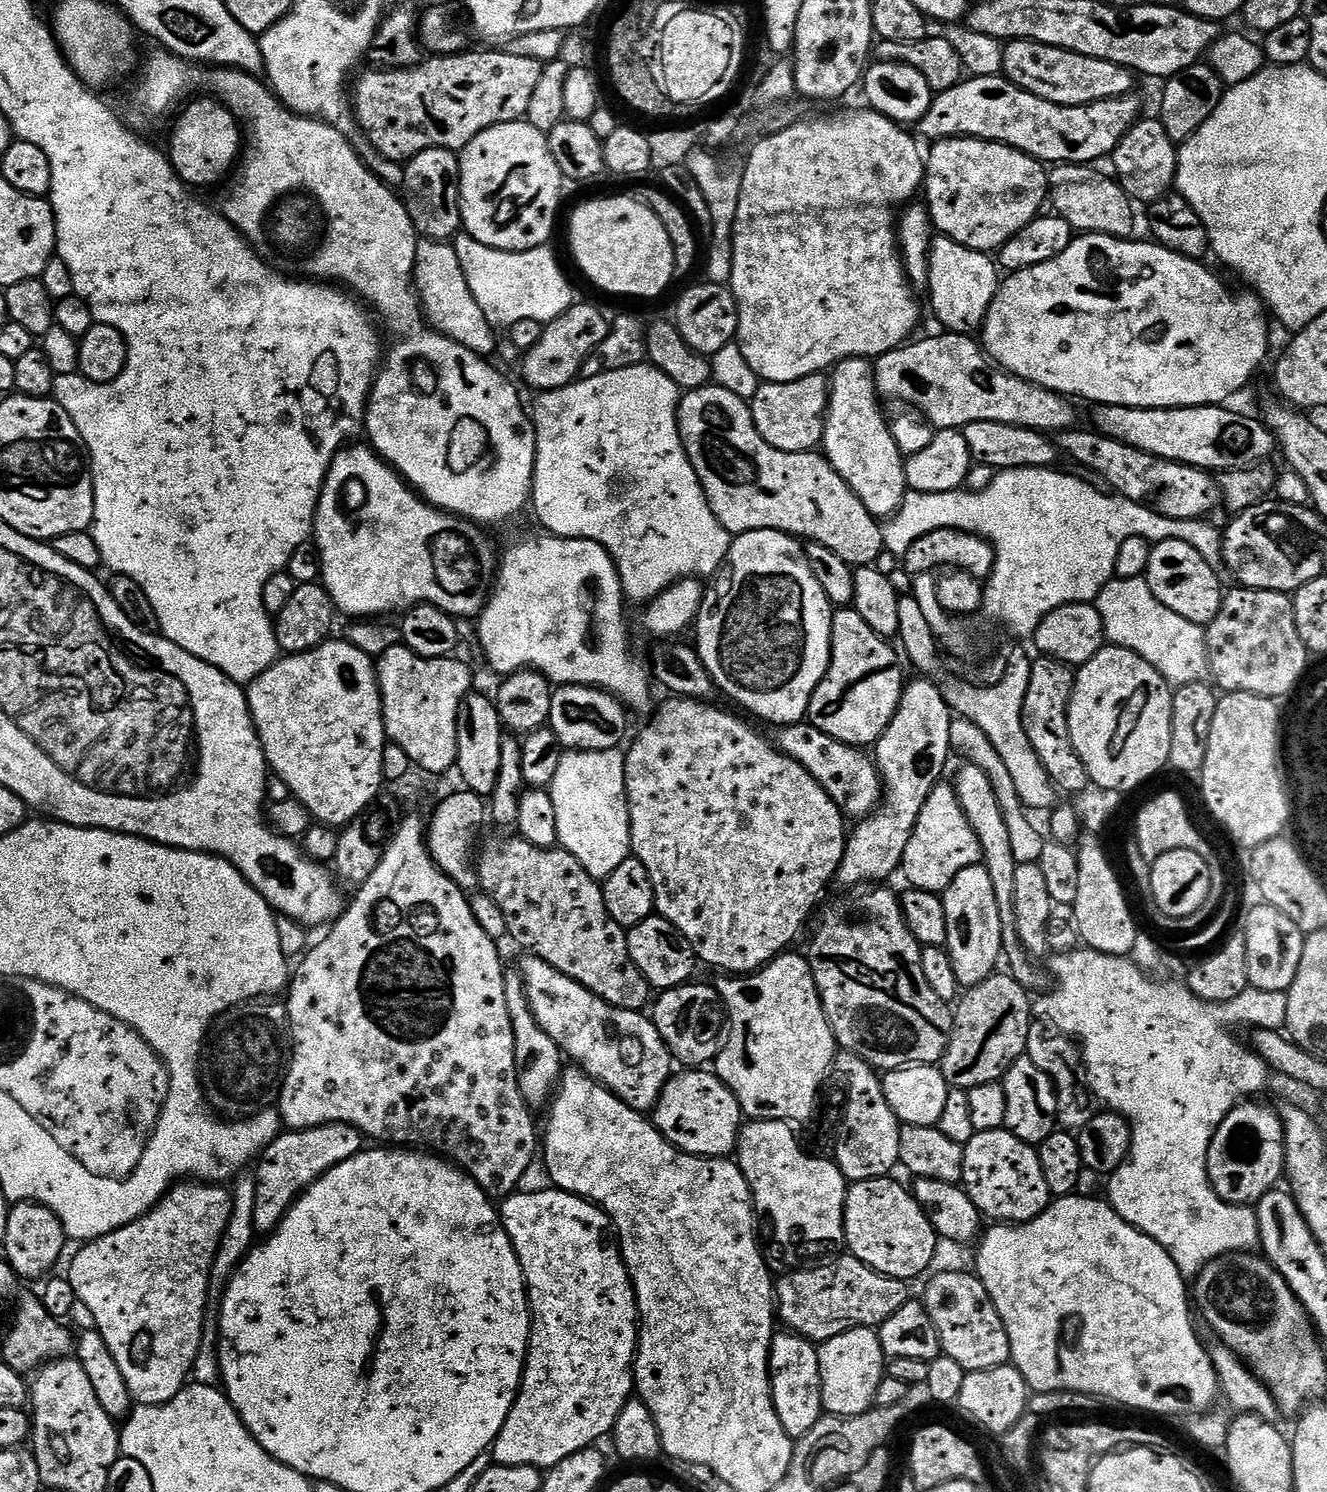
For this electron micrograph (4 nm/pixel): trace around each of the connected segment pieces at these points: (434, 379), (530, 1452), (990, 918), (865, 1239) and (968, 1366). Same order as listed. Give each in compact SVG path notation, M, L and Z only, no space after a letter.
M427 331L416 332L413 336L398 341L389 352L387 349L386 359L377 371L372 382L372 390L368 393L368 410L364 414L363 427L363 431L368 432L367 443L408 481L421 500L426 500L434 507L441 508L444 512L451 512L454 516L461 516L462 519L470 520L474 524L481 526L500 524L503 520L518 515L523 508L529 507L532 495L532 475L536 465L536 426L526 408L524 412L519 390L494 365L488 364L492 362L486 362L485 357L462 346L458 341L451 340L442 332Z
M548 1186L545 1192L524 1192L517 1190L511 1196L499 1201L500 1225L506 1230L514 1246L516 1256L524 1271L524 1282L528 1290L528 1306L532 1309L532 1333L528 1339L528 1356L524 1359L524 1377L520 1379L520 1393L516 1395L514 1406L490 1449L490 1456L496 1464L504 1467L528 1466L549 1470L570 1454L578 1454L584 1448L593 1447L609 1435L615 1426L615 1420L629 1406L628 1395L634 1392L634 1365L636 1363L636 1345L638 1343L638 1313L636 1311L636 1292L628 1275L628 1267L620 1255L620 1249L610 1231L608 1215L596 1204L583 1200L569 1192L562 1192L555 1186Z
M983 863L970 866L952 879L950 886L942 893L946 918L946 938L943 947L948 953L950 966L958 982L969 989L982 983L987 976L997 971L996 963L1001 963L1002 922L998 902L994 898L992 872L984 869Z
M892 1179L858 1180L847 1189L844 1197L844 1244L851 1255L857 1256L876 1272L895 1280L912 1282L915 1276L922 1275L931 1266L936 1256L938 1237L928 1220L928 1213L916 1201L916 1197L907 1187L903 1188L898 1181Z
M971 1271L968 1272L938 1273L925 1286L922 1303L924 1309L930 1314L930 1322L934 1322L934 1330L938 1330L940 1350L943 1355L954 1358L954 1362L958 1362L958 1366L962 1366L965 1372L990 1370L1011 1361L1010 1338L1006 1334L1002 1318L990 1298L986 1286L982 1286L979 1276L973 1274Z

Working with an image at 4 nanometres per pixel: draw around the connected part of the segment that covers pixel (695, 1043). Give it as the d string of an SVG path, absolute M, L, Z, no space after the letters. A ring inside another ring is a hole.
M689 982L679 988L661 991L657 1000L655 997L654 1007L650 1012L658 1034L666 1042L673 1061L680 1063L681 1060L684 1066L711 1065L720 1054L721 1040L726 1032L726 1013L720 993L711 983L696 983Z

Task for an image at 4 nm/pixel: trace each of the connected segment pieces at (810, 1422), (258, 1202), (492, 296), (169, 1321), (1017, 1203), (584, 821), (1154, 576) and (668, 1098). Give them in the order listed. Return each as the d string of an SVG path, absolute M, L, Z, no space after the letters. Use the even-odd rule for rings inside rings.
M777 1331L768 1347L768 1381L782 1430L793 1442L806 1438L825 1415L817 1345L794 1332Z
M327 1124L306 1130L281 1131L260 1153L255 1165L254 1226L257 1233L267 1234L277 1228L290 1206L314 1181L325 1176L334 1166L358 1155L365 1144L365 1137L349 1124Z
M467 234L457 235L454 247L458 263L462 266L462 274L466 274L466 283L470 285L470 294L474 294L474 302L478 302L482 314L486 314L492 327L497 330L507 330L514 326L514 322L523 320L553 320L574 303L572 284L564 277L551 247L531 248L525 252L503 252L482 246L482 242Z
M177 1182L142 1218L114 1230L97 1240L87 1241L84 1248L72 1260L66 1271L66 1279L74 1286L77 1301L92 1315L91 1323L97 1332L106 1338L106 1346L110 1346L110 1354L114 1354L114 1362L118 1362L118 1370L122 1370L122 1378L126 1378L126 1386L130 1386L130 1394L137 1405L165 1404L173 1400L189 1383L196 1355L204 1341L204 1312L210 1306L208 1283L214 1266L214 1258L218 1254L218 1246L222 1242L222 1234L226 1234L226 1222L230 1222L232 1213L232 1192L227 1187L207 1182Z
M1003 1127L992 1132L977 1132L969 1144L964 1145L962 1187L980 1211L981 1217L988 1219L989 1216L992 1222L1022 1224L1042 1214L1050 1203L1039 1151Z
M620 748L597 752L565 751L550 789L558 818L559 847L569 852L597 882L603 882L632 856L626 790L625 753Z
M1161 540L1153 548L1156 549L1148 556L1146 579L1154 598L1158 598L1162 606L1170 606L1174 614L1182 614L1182 618L1206 626L1218 614L1225 594L1212 564L1206 562L1194 546L1186 546L1186 542L1181 540Z
M684 1070L684 1073L673 1075L656 1100L656 1106L650 1113L652 1125L663 1134L668 1143L691 1156L705 1158L728 1158L735 1153L736 1140L742 1127L740 1103L732 1091L720 1081L712 1070Z

